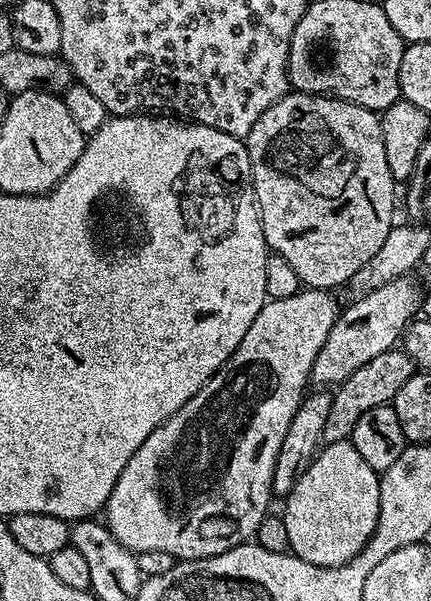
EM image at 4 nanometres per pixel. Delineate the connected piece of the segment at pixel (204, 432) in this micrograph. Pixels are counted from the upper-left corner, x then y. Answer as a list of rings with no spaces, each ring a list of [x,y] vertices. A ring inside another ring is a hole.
[[[303,287],[298,293],[289,295],[285,299],[268,299],[261,307],[261,311],[257,311],[257,319],[253,319],[249,331],[245,331],[245,339],[238,342],[237,351],[233,351],[229,360],[203,384],[201,391],[197,391],[193,399],[189,399],[189,403],[185,403],[185,407],[181,407],[169,420],[161,423],[161,427],[157,427],[153,435],[149,435],[149,439],[145,439],[145,443],[141,443],[141,447],[133,451],[133,459],[125,463],[125,471],[121,471],[113,491],[107,494],[105,524],[117,539],[117,543],[121,543],[134,554],[141,551],[169,551],[169,555],[173,555],[179,561],[200,561],[206,557],[221,555],[254,538],[261,519],[268,516],[270,509],[267,508],[270,507],[271,500],[273,500],[271,484],[273,483],[273,467],[277,467],[277,451],[281,451],[285,431],[289,431],[289,423],[293,415],[297,415],[297,407],[303,401],[313,363],[329,331],[333,331],[333,323],[339,318],[341,305],[335,302],[335,296],[334,292],[326,289]]]

